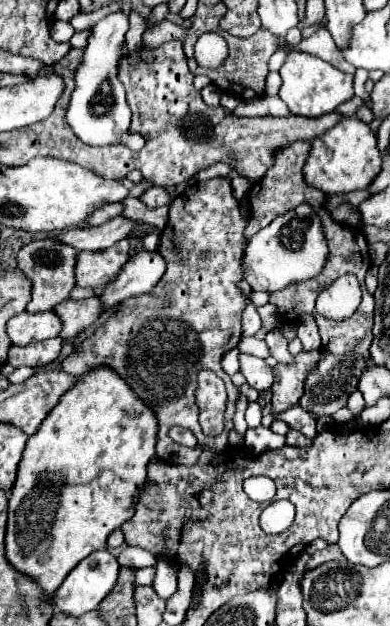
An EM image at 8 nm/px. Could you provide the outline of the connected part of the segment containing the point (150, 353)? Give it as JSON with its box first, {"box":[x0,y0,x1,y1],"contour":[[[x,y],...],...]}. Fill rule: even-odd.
{"box":[63,179,247,465],"contour":[[[211,179],[211,181],[203,181],[203,183],[191,183],[175,201],[173,201],[173,205],[169,207],[169,221],[167,221],[167,225],[165,225],[165,229],[163,229],[163,233],[161,233],[161,241],[159,241],[159,247],[157,247],[157,253],[165,259],[165,263],[167,263],[167,271],[165,271],[165,275],[161,277],[161,281],[155,285],[155,289],[151,289],[149,293],[145,293],[145,295],[137,295],[137,297],[129,297],[129,299],[125,299],[111,315],[109,315],[109,319],[95,331],[95,335],[91,335],[91,337],[87,337],[85,341],[83,341],[83,347],[81,347],[81,351],[79,353],[75,353],[75,355],[69,355],[65,361],[63,361],[63,371],[65,373],[69,373],[69,375],[75,375],[75,377],[79,377],[79,375],[83,375],[83,373],[87,373],[93,365],[99,365],[99,363],[107,363],[107,365],[111,365],[123,379],[127,379],[129,381],[129,385],[147,401],[147,405],[157,413],[157,419],[159,419],[159,439],[157,439],[157,457],[161,459],[161,461],[165,461],[165,463],[173,463],[173,465],[195,465],[197,463],[197,459],[199,459],[199,455],[201,455],[201,445],[213,445],[213,449],[225,449],[229,443],[227,443],[227,433],[233,429],[233,413],[235,413],[235,399],[237,399],[237,395],[239,395],[239,391],[237,391],[237,387],[231,383],[231,377],[221,369],[221,357],[227,353],[227,351],[231,351],[231,349],[235,349],[237,345],[239,345],[239,341],[241,341],[241,313],[243,313],[243,309],[245,309],[245,305],[247,305],[247,299],[245,299],[245,295],[239,291],[239,287],[237,287],[237,283],[239,281],[243,281],[243,249],[245,249],[245,243],[247,243],[247,239],[245,239],[245,235],[243,235],[243,231],[245,231],[245,227],[247,227],[247,221],[243,221],[243,217],[241,217],[241,213],[239,213],[239,201],[233,197],[233,189],[231,189],[231,183],[229,183],[229,179]],[[203,367],[207,367],[207,369],[211,369],[211,371],[215,371],[217,373],[217,377],[221,377],[223,379],[223,383],[227,385],[227,409],[225,409],[225,429],[223,429],[223,433],[221,435],[217,435],[217,437],[207,437],[207,435],[203,435],[201,433],[201,425],[199,425],[199,407],[195,405],[195,387],[197,387],[197,371],[199,369],[203,369]],[[175,425],[179,425],[179,427],[185,427],[185,429],[191,429],[193,431],[193,435],[197,437],[197,441],[199,441],[199,447],[195,447],[195,449],[185,449],[185,447],[181,447],[179,443],[175,443],[175,441],[171,441],[171,437],[169,437],[169,429],[171,427],[175,427]]]}

